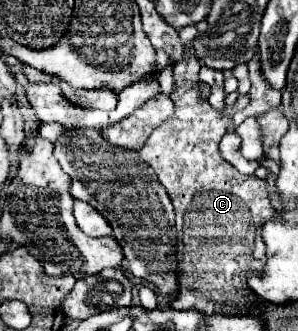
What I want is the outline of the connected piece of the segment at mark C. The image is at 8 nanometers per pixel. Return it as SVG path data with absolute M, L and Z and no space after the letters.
M187 46L183 60L173 70L175 90L169 98L175 104L175 112L151 132L139 150L139 158L155 170L177 212L179 296L173 308L195 308L205 314L237 314L247 308L247 302L253 302L245 274L259 272L265 264L265 258L257 260L253 256L255 236L261 232L263 222L277 212L271 208L265 180L245 176L221 158L219 142L231 120L223 118L201 96L199 68L201 62L193 56L191 46Z

